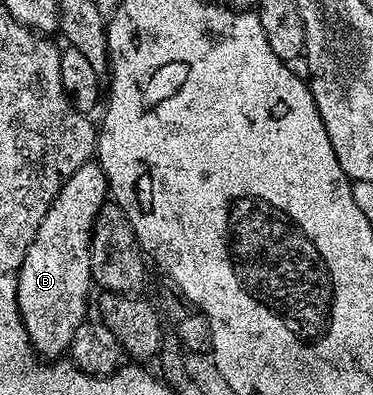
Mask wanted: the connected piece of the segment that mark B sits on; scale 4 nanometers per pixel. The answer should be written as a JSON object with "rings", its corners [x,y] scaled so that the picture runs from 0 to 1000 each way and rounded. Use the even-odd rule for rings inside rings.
{"rings":[[[239,408],[220,415],[198,441],[166,468],[155,499],[123,529],[123,549],[113,570],[102,570],[102,590],[91,590],[91,610],[80,630],[70,630],[70,651],[59,661],[43,696],[48,722],[48,782],[64,815],[75,858],[97,896],[110,904],[161,904],[193,876],[193,856],[206,833],[239,805],[241,757],[236,744],[252,737],[247,684],[241,681],[241,620],[247,618],[247,562],[263,549],[273,519],[292,491],[290,461],[265,410]]]}

